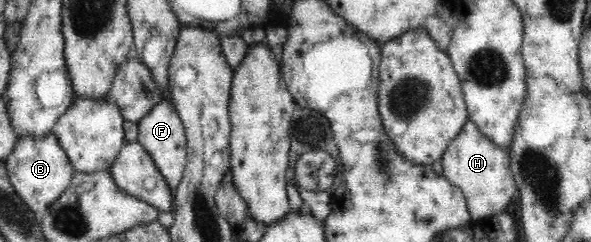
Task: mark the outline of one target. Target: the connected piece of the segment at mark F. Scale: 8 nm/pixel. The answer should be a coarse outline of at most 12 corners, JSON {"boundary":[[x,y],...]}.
{"boundary":[[170,99],[137,122],[137,142],[174,192],[186,129]]}

